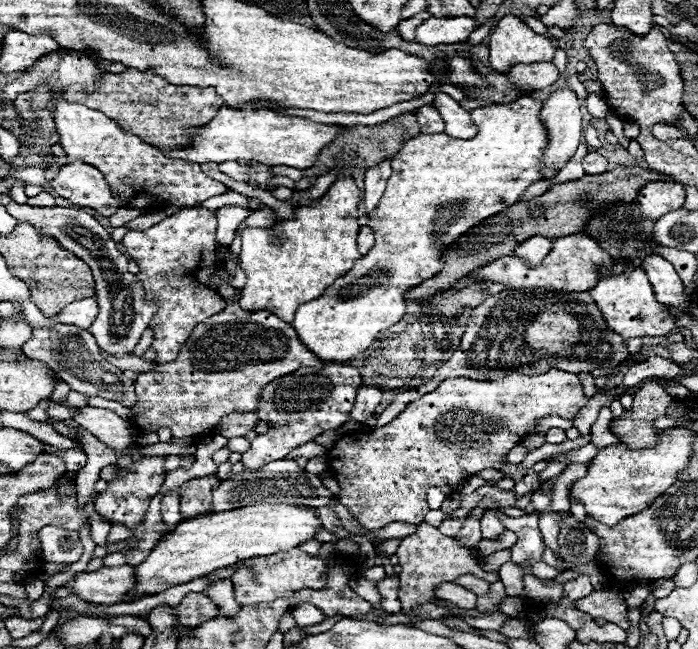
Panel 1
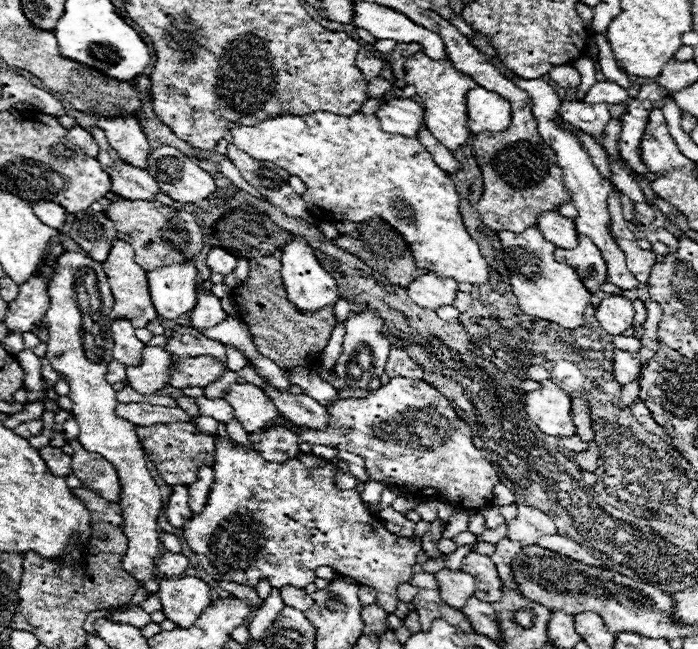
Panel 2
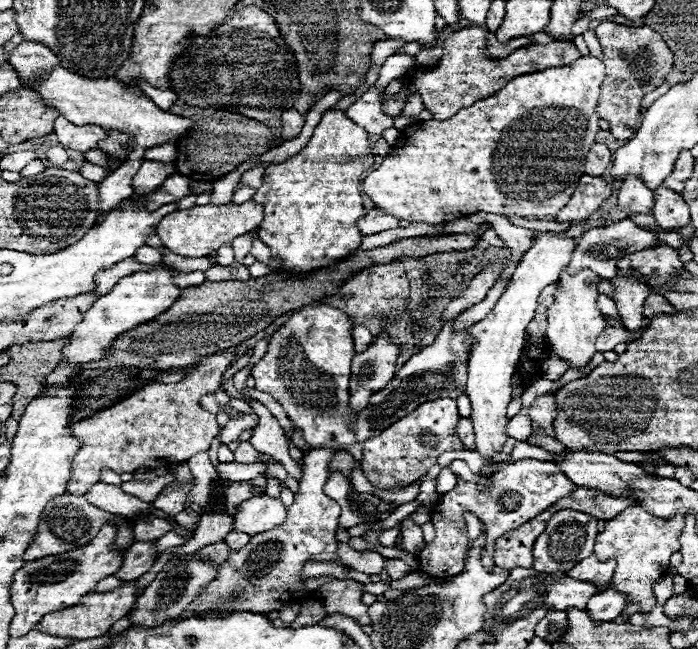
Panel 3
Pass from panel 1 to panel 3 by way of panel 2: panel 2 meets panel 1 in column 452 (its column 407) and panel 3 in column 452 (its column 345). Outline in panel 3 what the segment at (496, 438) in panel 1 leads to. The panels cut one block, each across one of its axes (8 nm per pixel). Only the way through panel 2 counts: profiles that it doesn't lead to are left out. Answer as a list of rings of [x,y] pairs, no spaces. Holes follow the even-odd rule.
[[[438,398],[420,404],[414,412],[386,428],[376,438],[364,442],[364,458],[360,460],[364,476],[380,490],[402,488],[418,478],[422,478],[434,464],[436,458],[446,450],[460,450],[464,444],[454,432],[454,424],[458,424],[460,414],[456,408],[456,400]]]

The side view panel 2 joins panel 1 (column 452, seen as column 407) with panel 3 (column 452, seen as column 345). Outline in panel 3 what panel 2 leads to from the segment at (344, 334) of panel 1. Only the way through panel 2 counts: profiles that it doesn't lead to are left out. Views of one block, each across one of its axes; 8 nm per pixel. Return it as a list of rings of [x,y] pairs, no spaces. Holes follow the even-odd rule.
[[[588,54],[588,56],[580,56],[570,66],[556,66],[556,68],[546,68],[542,72],[516,76],[502,90],[498,90],[496,94],[474,102],[470,108],[462,108],[460,112],[456,112],[448,120],[428,120],[428,122],[426,120],[424,122],[418,120],[418,122],[414,122],[412,126],[408,126],[406,130],[400,132],[396,144],[392,146],[392,150],[384,158],[384,162],[364,178],[362,190],[372,198],[372,202],[374,202],[376,208],[382,208],[384,212],[390,212],[394,218],[408,220],[408,222],[444,224],[444,222],[452,222],[456,218],[470,216],[470,214],[476,214],[476,212],[490,212],[490,214],[502,214],[502,216],[518,214],[518,216],[526,216],[526,218],[556,216],[560,212],[560,208],[570,200],[570,196],[572,196],[572,192],[576,188],[574,184],[578,184],[580,176],[584,174],[586,152],[594,144],[596,132],[600,130],[600,126],[598,126],[598,114],[596,114],[596,104],[598,104],[598,88],[602,84],[602,76],[604,76],[604,64],[602,64],[602,60],[596,58],[596,56],[592,56],[592,54]]]

